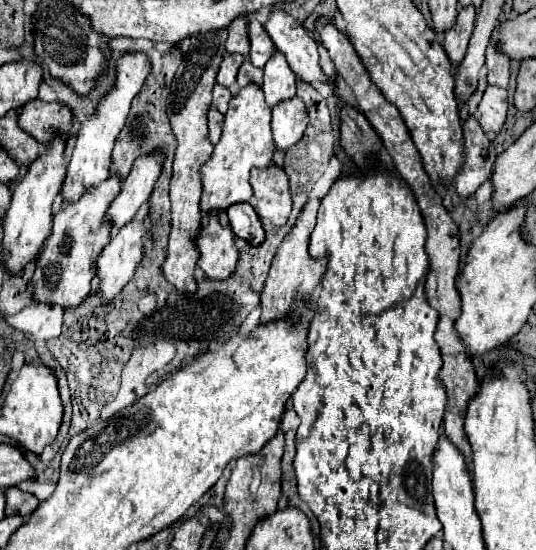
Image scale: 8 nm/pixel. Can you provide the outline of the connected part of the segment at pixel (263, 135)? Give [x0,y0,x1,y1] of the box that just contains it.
[199,85,275,213]

